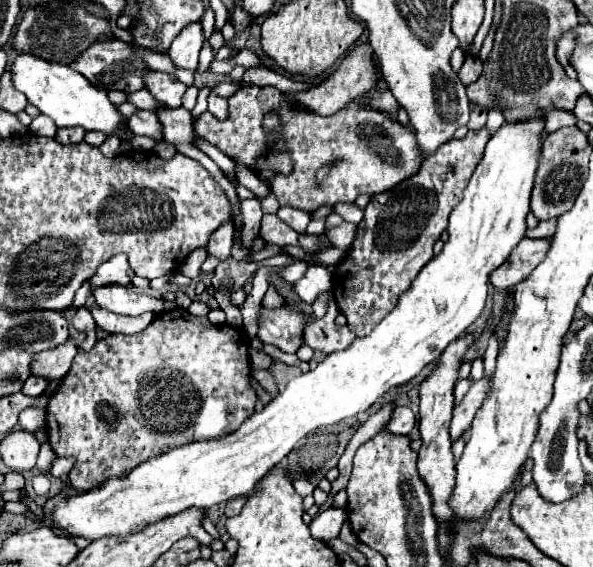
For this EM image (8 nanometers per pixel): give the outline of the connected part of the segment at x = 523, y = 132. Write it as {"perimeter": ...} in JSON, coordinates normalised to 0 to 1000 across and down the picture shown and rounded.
{"perimeter":[[[897,206],[880,217],[850,217],[830,238],[820,256],[813,287],[803,295],[782,337],[782,351],[759,376],[759,422],[752,425],[749,443],[705,481],[695,506],[675,524],[675,534],[664,541],[664,549],[621,594],[600,594],[594,612],[553,626],[543,640],[533,644],[533,651],[492,668],[476,693],[469,693],[438,728],[418,735],[395,764],[371,774],[317,781],[310,788],[290,792],[277,802],[250,810],[246,817],[236,817],[219,834],[185,841],[145,869],[101,884],[88,901],[88,933],[101,933],[115,947],[142,947],[148,954],[172,947],[209,947],[236,940],[243,929],[320,894],[351,898],[374,884],[415,873],[462,820],[469,820],[496,792],[506,771],[533,760],[536,753],[563,750],[583,735],[621,725],[624,714],[631,714],[651,690],[698,668],[809,559],[823,520],[823,485],[857,457],[860,443],[884,418],[887,379],[894,372],[894,340],[917,245],[917,206]]]}

